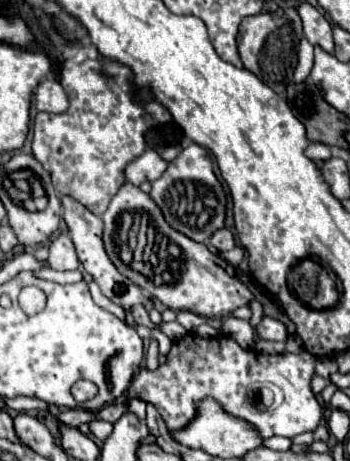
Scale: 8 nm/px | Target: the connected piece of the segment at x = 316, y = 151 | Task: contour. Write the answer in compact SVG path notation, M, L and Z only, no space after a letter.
M308 143L306 153L308 153L308 157L310 157L312 161L326 161L326 159L332 157L330 149L328 149L326 145L320 145L320 143Z

